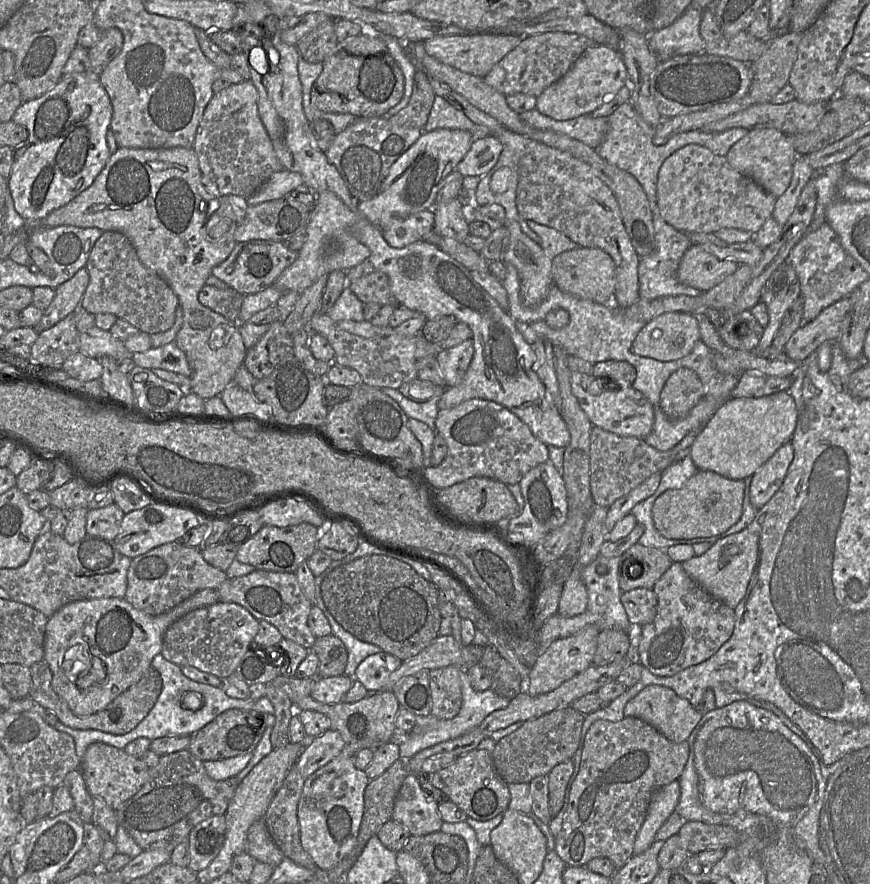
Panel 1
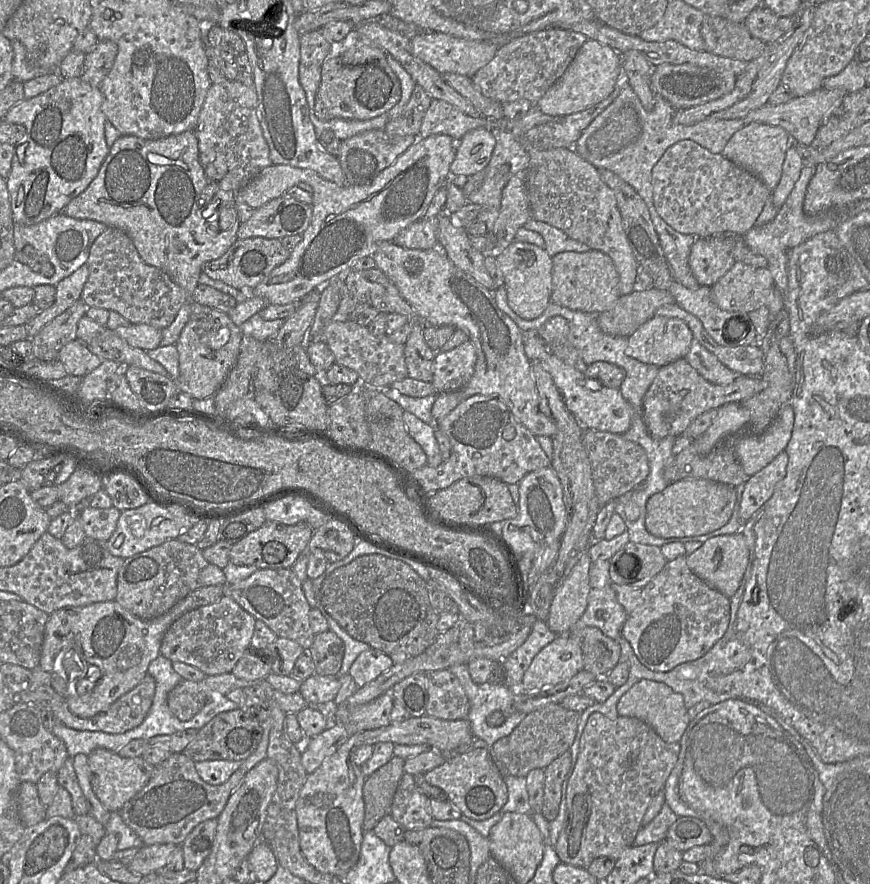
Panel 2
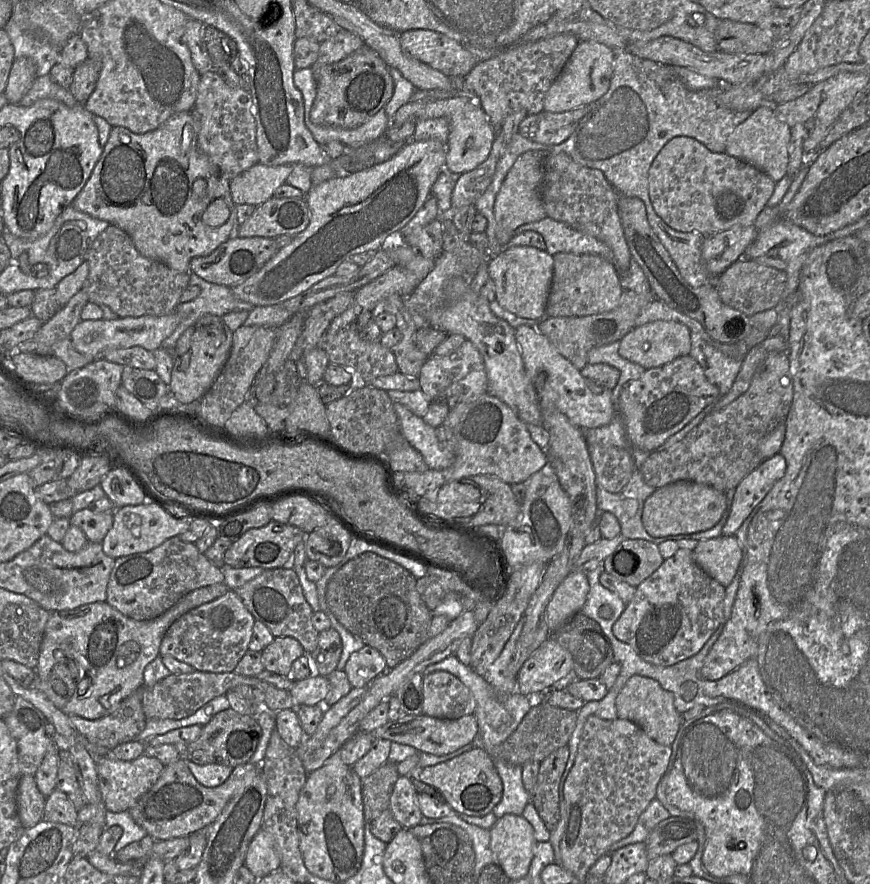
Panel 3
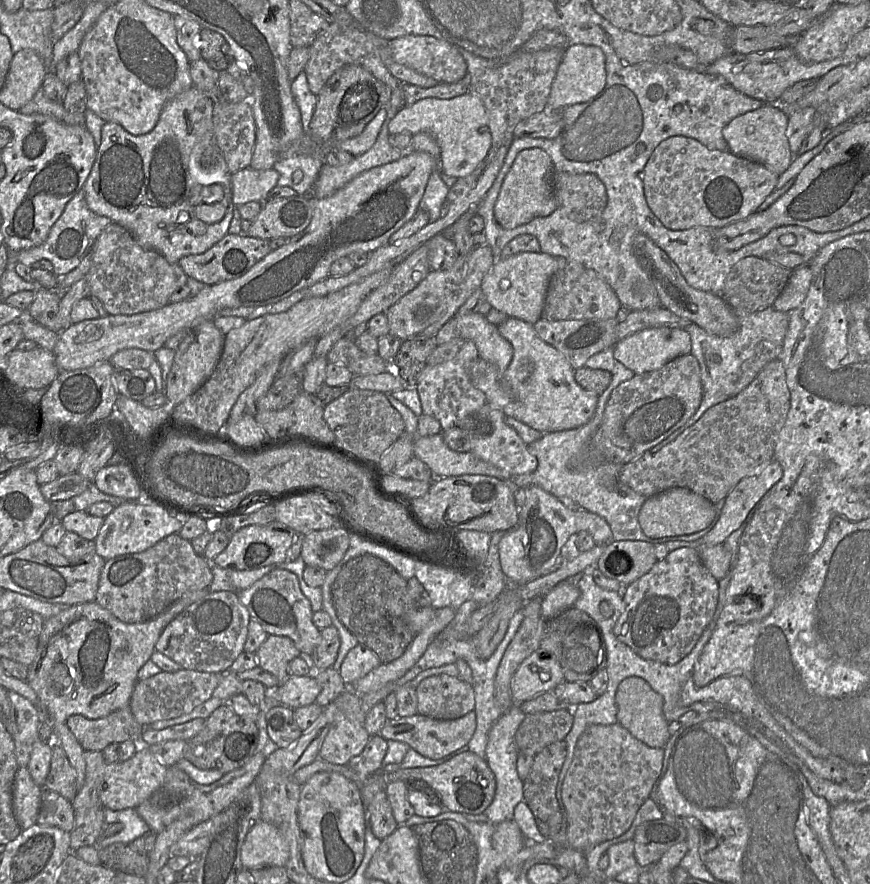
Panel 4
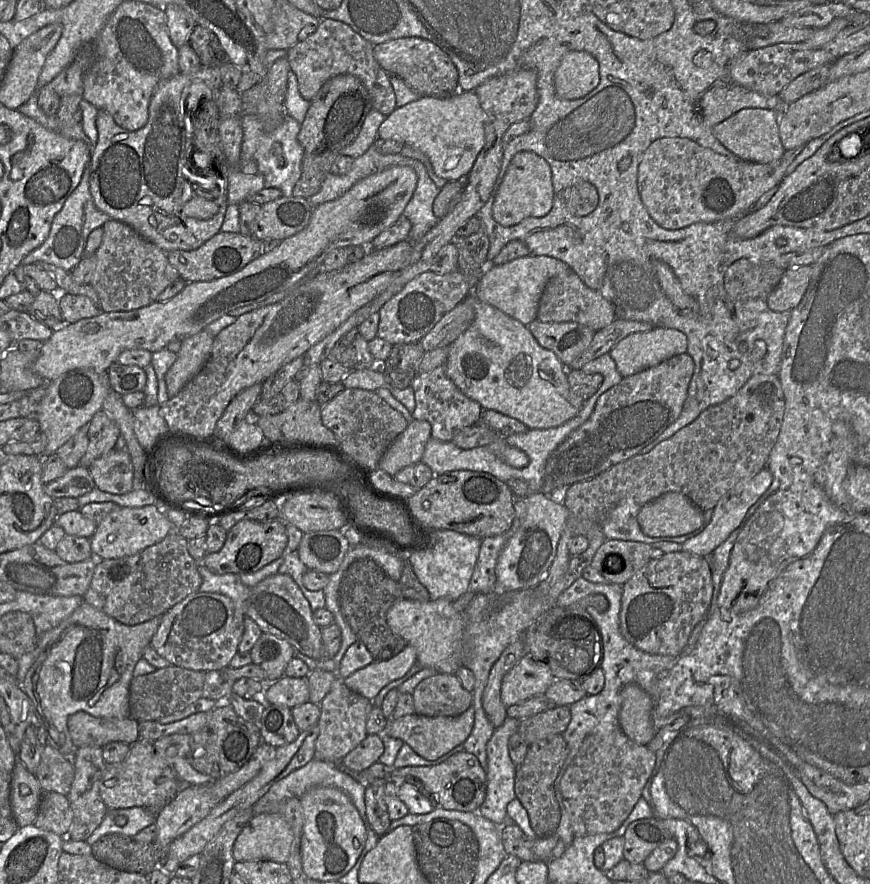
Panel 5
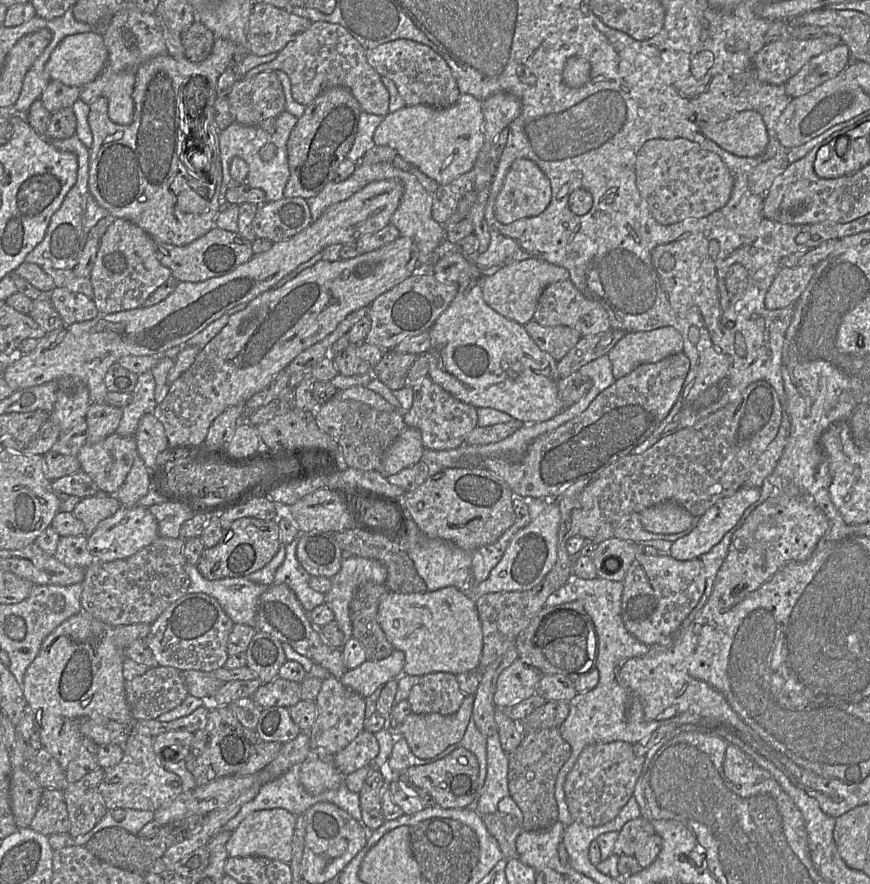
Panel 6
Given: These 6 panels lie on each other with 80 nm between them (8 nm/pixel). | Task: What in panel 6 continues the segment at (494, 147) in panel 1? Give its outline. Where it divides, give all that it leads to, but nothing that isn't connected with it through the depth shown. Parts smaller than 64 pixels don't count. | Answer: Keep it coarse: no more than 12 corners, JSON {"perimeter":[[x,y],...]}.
{"perimeter":[[481,101],[388,113],[374,145],[444,185],[484,145]]}

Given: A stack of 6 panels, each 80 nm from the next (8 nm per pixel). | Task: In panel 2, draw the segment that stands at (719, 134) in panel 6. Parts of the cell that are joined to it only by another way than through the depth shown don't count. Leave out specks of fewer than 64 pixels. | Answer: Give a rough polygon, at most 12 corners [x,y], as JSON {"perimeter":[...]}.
{"perimeter":[[749,123],[721,155],[773,191],[792,137]]}

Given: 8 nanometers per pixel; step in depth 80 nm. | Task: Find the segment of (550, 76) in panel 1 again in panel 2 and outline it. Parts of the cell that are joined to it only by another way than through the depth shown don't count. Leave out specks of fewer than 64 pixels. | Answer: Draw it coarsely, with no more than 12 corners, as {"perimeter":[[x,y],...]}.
{"perimeter":[[547,28],[500,46],[471,78],[533,108],[588,40]]}

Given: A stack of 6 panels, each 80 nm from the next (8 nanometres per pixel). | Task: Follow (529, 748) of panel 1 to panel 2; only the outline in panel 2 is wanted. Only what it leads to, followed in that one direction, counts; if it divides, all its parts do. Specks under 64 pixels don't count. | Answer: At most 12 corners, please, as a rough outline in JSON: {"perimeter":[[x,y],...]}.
{"perimeter":[[548,704],[489,747],[503,777],[570,750],[580,713]]}

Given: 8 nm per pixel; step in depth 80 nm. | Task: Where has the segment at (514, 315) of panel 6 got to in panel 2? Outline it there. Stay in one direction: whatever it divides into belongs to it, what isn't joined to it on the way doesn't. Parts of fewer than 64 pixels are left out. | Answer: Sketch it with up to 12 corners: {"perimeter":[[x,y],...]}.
{"perimeter":[[514,240],[496,257],[509,307],[526,320],[551,301],[552,257]]}

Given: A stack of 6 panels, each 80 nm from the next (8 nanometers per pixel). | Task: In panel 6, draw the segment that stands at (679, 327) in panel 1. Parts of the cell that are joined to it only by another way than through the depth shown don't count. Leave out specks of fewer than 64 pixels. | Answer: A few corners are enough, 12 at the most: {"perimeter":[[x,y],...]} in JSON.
{"perimeter":[[673,327],[626,333],[607,353],[615,379],[683,350]]}

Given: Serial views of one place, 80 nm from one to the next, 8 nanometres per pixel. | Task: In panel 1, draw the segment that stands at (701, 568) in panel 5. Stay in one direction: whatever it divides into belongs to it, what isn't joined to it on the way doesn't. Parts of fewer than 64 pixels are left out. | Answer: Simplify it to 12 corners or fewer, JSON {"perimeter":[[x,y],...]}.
{"perimeter":[[673,562],[638,661],[673,676],[731,637],[733,609]]}

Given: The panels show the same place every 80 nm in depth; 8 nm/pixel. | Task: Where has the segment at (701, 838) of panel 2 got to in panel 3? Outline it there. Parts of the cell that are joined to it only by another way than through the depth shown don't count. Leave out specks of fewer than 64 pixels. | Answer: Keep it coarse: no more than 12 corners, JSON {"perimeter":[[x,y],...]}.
{"perimeter":[[669,817],[644,844],[649,860],[697,841],[694,819]]}

